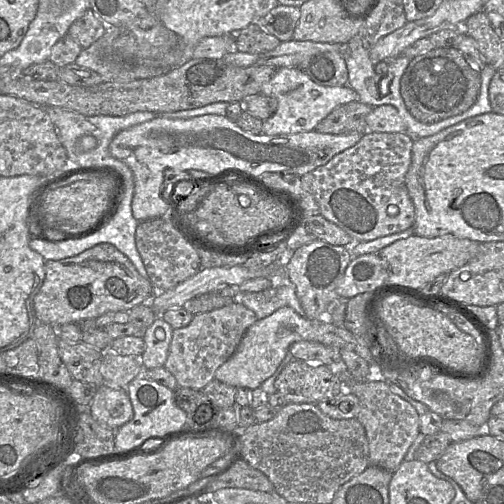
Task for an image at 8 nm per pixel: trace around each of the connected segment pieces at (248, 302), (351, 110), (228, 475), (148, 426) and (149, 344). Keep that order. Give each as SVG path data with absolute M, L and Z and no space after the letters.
M271 281L269 289L261 292L238 292L232 302L241 303L252 310L257 319L267 317L283 306L289 306L305 316L294 286L287 281Z
M358 99L340 105L321 120L315 130L325 134L366 133L366 118L372 108Z
M239 460L213 483L210 492L221 488L244 488L272 493L275 488L268 477L251 467L245 460Z
M136 377L126 387L127 394L130 398L133 407L132 419L115 430L115 451L119 454L130 453L138 448L145 446L149 441L158 438L166 437L172 433L181 432L188 428L186 426L186 413L177 406L174 397L174 391L169 388L145 377Z
M156 315L155 321L146 328L143 337L145 349L141 364L147 369L164 366L172 338L173 328L162 317Z

